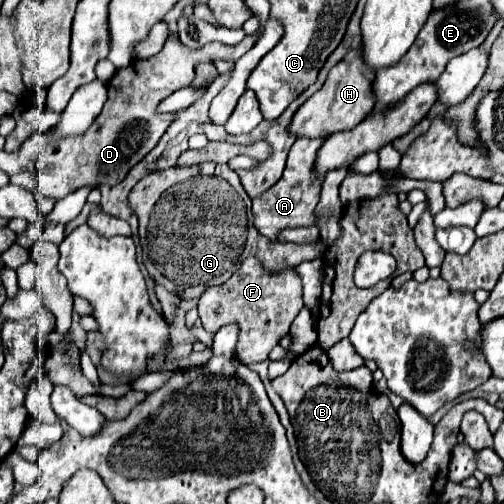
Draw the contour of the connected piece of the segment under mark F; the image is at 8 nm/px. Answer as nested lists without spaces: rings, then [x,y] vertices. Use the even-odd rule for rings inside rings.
[[[247,258],[241,268],[221,286],[215,288],[207,288],[201,298],[199,298],[199,318],[203,322],[203,326],[209,332],[217,332],[221,326],[229,324],[229,322],[237,322],[241,332],[239,332],[239,344],[237,344],[237,356],[243,364],[251,364],[251,362],[261,362],[269,356],[269,352],[279,344],[279,340],[289,332],[289,324],[295,320],[295,316],[299,314],[299,310],[303,307],[302,281],[295,268],[279,272],[279,274],[267,274],[259,260],[255,258]]]

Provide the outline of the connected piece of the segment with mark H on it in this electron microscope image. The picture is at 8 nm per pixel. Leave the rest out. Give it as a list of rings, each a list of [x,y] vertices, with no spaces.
[[[359,48],[351,50],[339,64],[335,64],[335,68],[331,68],[321,90],[315,92],[309,100],[305,100],[305,104],[293,114],[289,132],[305,138],[325,138],[329,134],[355,128],[361,120],[369,116],[373,108],[373,98],[371,98],[373,78],[375,78],[373,72],[369,72],[363,64],[361,50]]]

